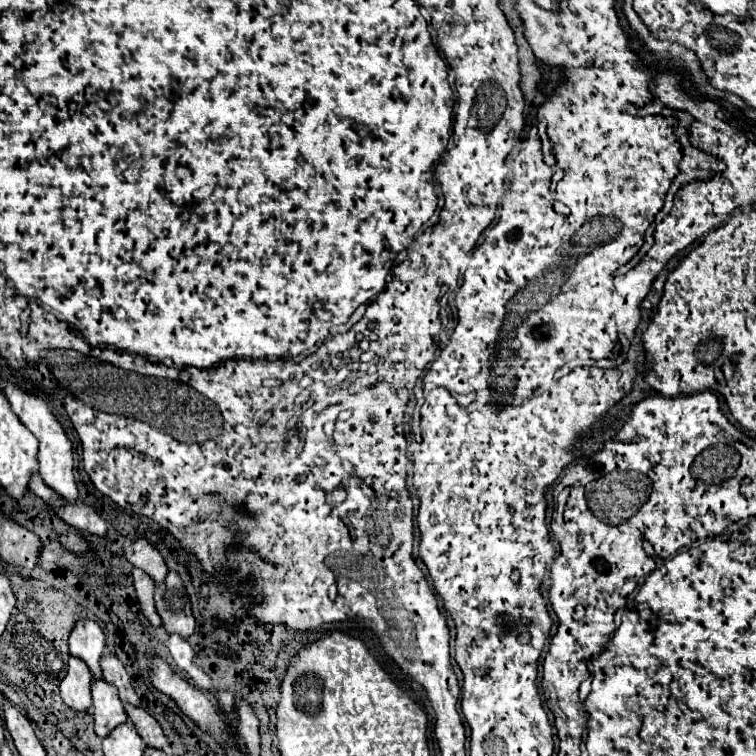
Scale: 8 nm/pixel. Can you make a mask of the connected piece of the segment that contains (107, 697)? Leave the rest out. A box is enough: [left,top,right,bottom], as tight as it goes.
[92,679,126,737]

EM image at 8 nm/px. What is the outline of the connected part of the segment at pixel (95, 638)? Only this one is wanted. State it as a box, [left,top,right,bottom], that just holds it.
[68,621,106,679]

